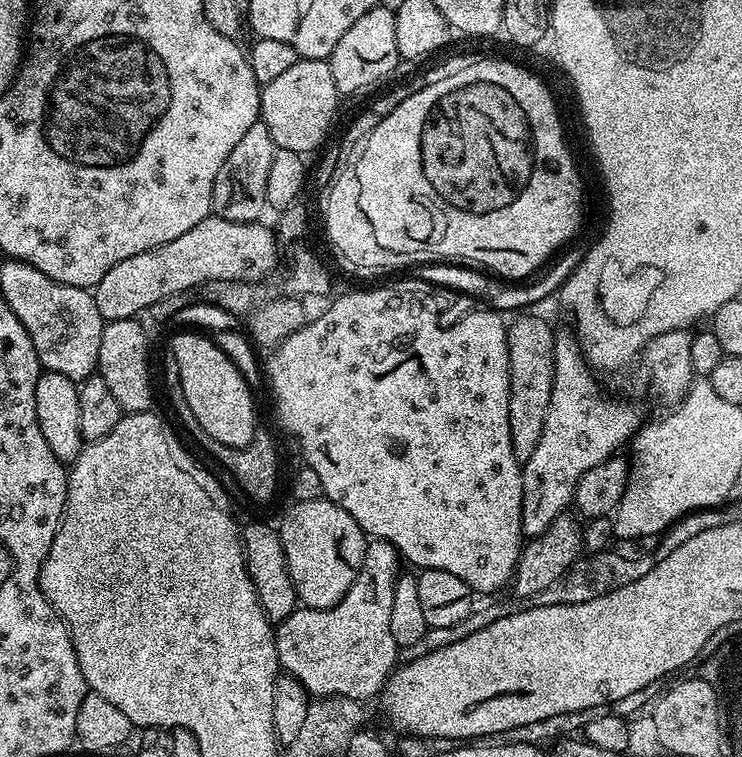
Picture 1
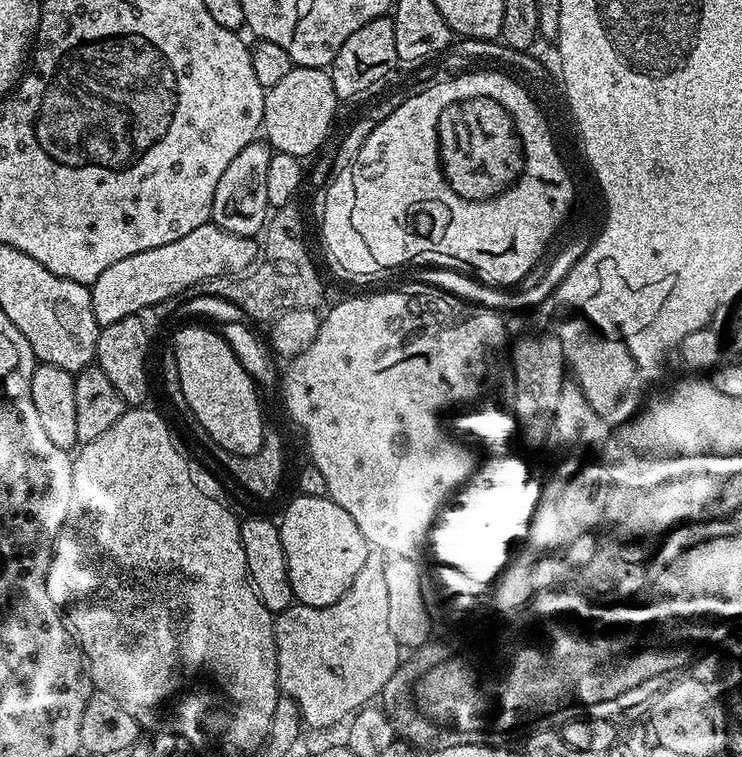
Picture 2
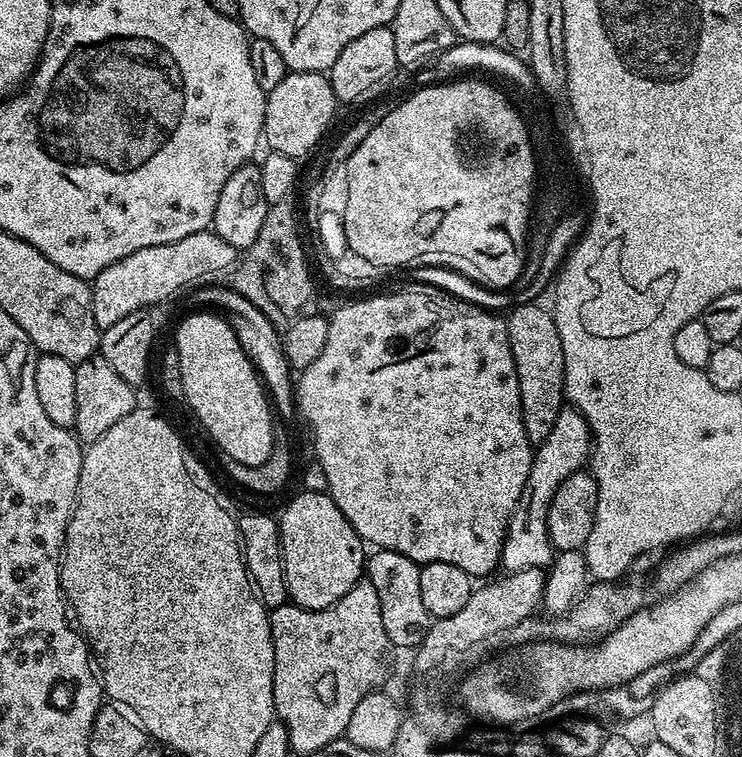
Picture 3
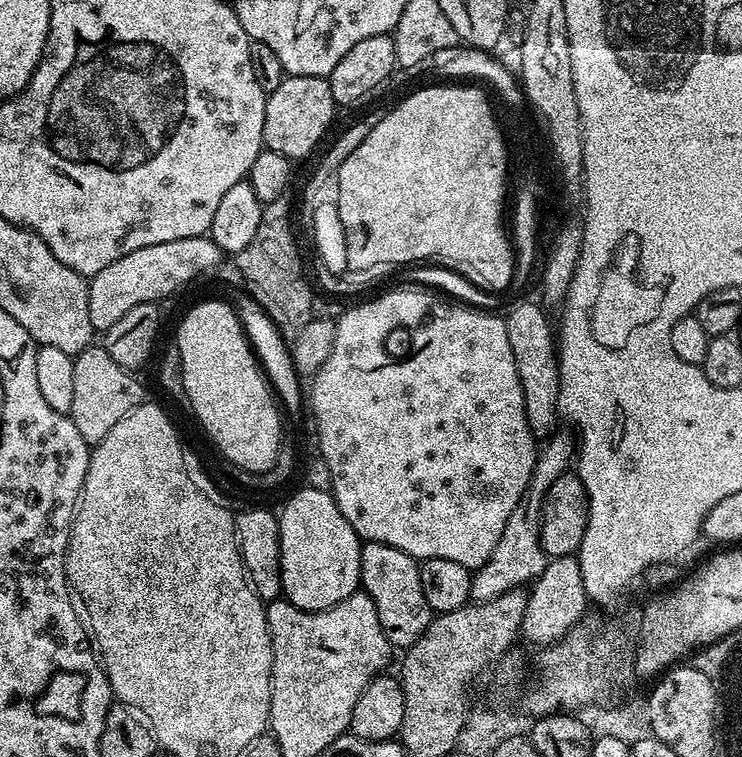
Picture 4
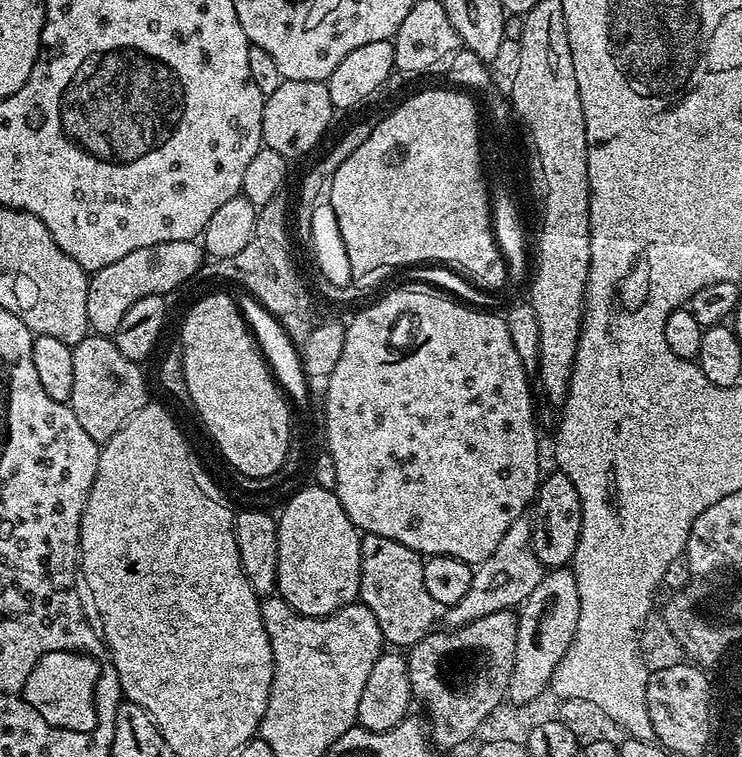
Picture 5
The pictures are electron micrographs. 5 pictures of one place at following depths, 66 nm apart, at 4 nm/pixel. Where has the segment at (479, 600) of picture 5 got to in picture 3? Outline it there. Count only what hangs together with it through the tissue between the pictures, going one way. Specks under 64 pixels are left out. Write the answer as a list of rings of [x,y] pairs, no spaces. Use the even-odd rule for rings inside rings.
[[[571,406],[562,407],[558,414],[557,422],[554,423],[554,428],[546,436],[546,440],[532,453],[530,474],[524,483],[518,507],[512,513],[512,517],[508,519],[508,530],[504,534],[504,545],[500,551],[499,562],[499,567],[504,572],[517,572],[518,570],[528,570],[530,568],[544,570],[552,563],[554,549],[552,543],[548,540],[548,511],[550,510],[550,502],[554,498],[558,486],[562,486],[562,482],[566,482],[566,478],[570,478],[570,474],[581,471],[589,463],[591,451],[592,431],[589,430],[587,422],[584,421],[584,416]]]

